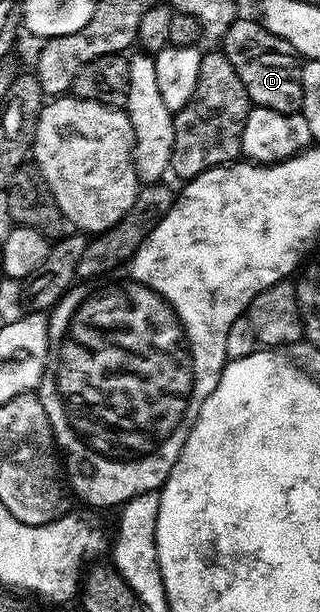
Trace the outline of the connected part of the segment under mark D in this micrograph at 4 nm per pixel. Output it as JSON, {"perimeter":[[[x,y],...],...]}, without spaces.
{"perimeter":[[[237,17],[221,37],[221,50],[229,57],[229,65],[237,69],[241,85],[245,85],[252,104],[281,113],[296,114],[303,106],[303,82],[301,81],[301,57],[277,33],[265,29],[258,18]]]}

